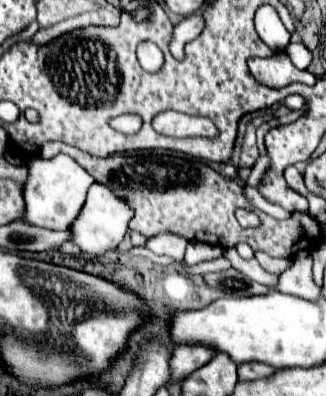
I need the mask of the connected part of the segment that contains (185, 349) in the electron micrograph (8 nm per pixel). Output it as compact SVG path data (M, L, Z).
M183 344L175 346L171 358L171 380L183 380L203 364L207 364L215 354L214 350L203 344Z

